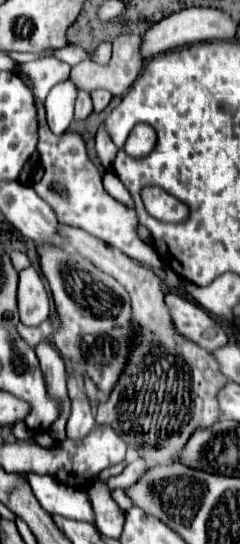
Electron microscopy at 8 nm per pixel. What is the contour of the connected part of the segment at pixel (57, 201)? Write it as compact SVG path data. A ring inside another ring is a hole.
M41 120L37 150L41 154L41 162L39 162L37 172L31 178L31 186L57 212L61 224L75 226L89 232L91 236L111 244L113 248L121 250L123 254L141 262L143 266L148 266L153 270L162 269L163 263L159 254L155 253L151 246L147 246L147 242L141 242L137 238L135 210L125 208L121 202L113 200L103 190L101 172L89 160L85 142L77 134L65 132L65 136L53 136L45 120Z

